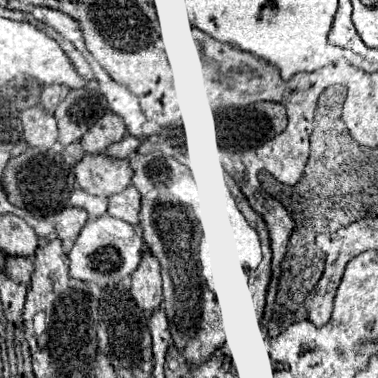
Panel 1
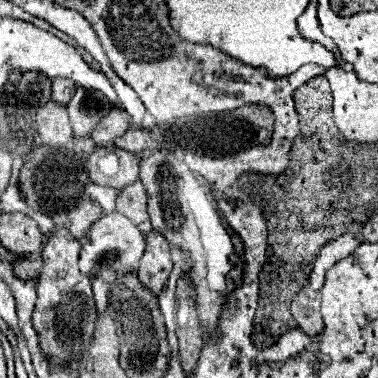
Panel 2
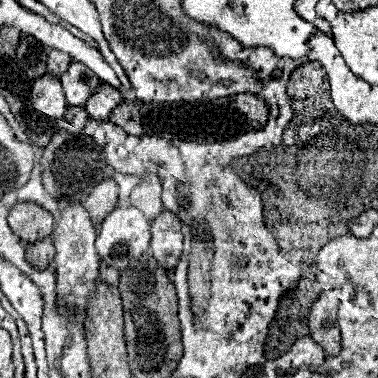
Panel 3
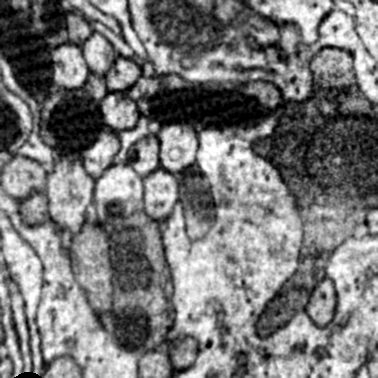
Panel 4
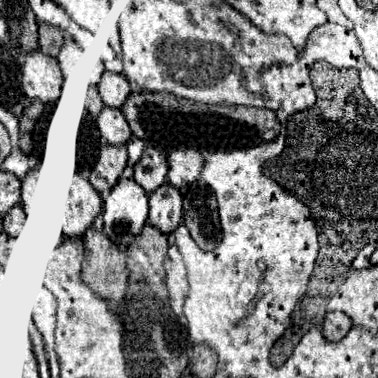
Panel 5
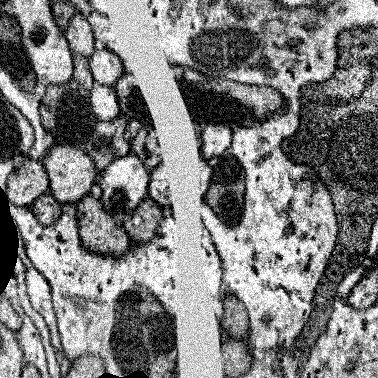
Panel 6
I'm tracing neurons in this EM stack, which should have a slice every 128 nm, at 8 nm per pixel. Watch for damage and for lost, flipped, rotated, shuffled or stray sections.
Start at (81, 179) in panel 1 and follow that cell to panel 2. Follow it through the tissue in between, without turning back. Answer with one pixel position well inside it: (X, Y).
(129, 172)

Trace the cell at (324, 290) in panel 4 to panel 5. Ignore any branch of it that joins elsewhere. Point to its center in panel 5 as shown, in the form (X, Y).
(337, 325)

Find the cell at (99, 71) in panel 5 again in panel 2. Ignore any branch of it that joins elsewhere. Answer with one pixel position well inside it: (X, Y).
(88, 107)

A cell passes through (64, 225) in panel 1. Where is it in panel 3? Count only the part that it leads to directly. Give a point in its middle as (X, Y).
(104, 199)

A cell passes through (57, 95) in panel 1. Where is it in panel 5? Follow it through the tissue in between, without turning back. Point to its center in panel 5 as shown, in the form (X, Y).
(51, 38)

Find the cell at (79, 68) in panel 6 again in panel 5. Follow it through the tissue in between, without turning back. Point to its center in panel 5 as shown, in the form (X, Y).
(92, 101)

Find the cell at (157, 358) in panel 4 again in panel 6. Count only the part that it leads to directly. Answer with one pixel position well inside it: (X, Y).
(232, 359)

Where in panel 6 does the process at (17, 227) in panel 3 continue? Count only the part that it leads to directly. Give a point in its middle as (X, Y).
(30, 180)

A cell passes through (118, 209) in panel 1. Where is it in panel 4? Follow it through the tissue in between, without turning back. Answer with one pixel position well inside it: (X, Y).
(144, 156)

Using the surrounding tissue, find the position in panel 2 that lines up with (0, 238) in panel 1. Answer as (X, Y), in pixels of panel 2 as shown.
(12, 246)

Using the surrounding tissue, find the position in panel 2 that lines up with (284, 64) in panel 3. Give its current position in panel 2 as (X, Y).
(287, 73)

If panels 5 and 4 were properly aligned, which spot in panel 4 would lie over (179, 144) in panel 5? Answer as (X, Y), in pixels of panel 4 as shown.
(177, 118)

